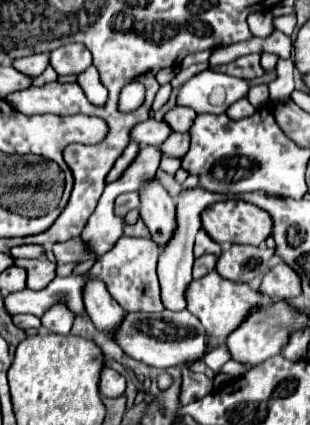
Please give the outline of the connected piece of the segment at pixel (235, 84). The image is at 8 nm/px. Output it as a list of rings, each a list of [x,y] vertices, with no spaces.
[[[206,69],[182,85],[178,103],[196,109],[196,113],[224,113],[246,93],[248,85],[244,79]]]

